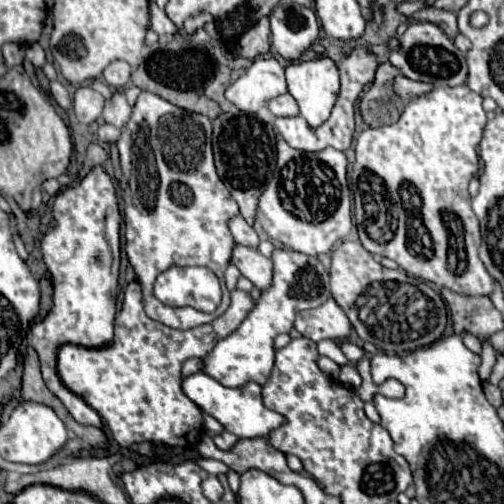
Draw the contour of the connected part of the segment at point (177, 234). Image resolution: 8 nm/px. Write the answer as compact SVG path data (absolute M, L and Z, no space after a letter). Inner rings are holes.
M141 92L125 128L131 132L131 140L133 140L133 146L131 146L133 168L129 178L131 208L125 210L125 240L127 240L125 252L129 256L133 270L137 272L137 280L143 286L145 312L149 318L177 330L189 330L189 328L207 324L229 308L229 290L223 284L223 272L229 266L231 246L235 244L235 240L229 232L227 222L229 218L239 214L237 202L231 198L223 180L215 172L213 152L211 152L211 120L203 114L185 112L183 108L173 106L171 102L163 100L161 96L153 92ZM171 266L207 266L209 270L213 270L221 278L221 286L223 286L221 306L213 314L205 314L189 306L183 306L183 308L163 306L163 302L159 302L153 294L153 282L155 282L155 276L169 270Z

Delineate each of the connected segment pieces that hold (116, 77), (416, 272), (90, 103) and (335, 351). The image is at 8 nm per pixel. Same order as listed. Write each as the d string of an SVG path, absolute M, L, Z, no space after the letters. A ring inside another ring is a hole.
M115 60L103 70L103 78L107 84L115 88L123 88L131 80L131 66L125 60Z
M441 86L409 102L395 124L363 130L355 144L353 164L355 222L363 246L373 254L395 260L409 276L473 296L493 292L493 278L479 258L481 230L467 192L469 180L479 170L477 146L485 122L479 94L469 86Z
M79 86L75 96L73 96L75 116L83 124L95 122L101 116L101 112L103 112L103 102L105 102L105 98L99 92L95 92L89 86Z
M323 340L323 342L317 344L317 348L319 348L319 354L321 354L321 356L329 356L329 358L331 358L333 362L337 362L339 366L347 364L347 358L345 358L345 354L341 352L341 348L339 348L337 342L333 342L333 340Z

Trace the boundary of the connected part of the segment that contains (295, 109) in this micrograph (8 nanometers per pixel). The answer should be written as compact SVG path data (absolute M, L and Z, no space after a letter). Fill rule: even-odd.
M289 92L273 98L273 100L267 104L267 108L271 110L273 116L297 116L297 114L299 114L299 106L297 106L295 98L293 98Z

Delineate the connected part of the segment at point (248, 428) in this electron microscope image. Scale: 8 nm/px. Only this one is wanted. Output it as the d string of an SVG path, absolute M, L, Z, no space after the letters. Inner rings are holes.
M197 372L191 374L183 380L181 384L183 394L193 400L205 414L213 416L217 422L223 424L225 430L233 432L237 438L255 438L255 436L267 436L271 430L275 430L277 426L283 424L283 416L267 410L261 402L261 386L257 382L247 382L241 388L229 388L219 384L217 380L213 380L209 374L205 372Z

